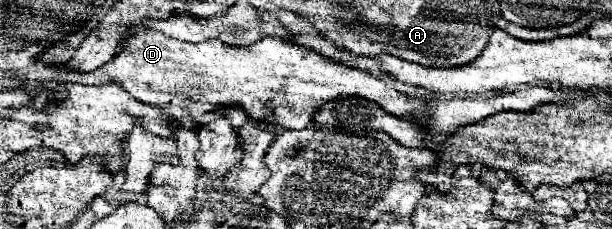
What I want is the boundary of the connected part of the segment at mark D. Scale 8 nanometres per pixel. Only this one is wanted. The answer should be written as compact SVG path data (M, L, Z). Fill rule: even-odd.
M151 29L137 33L131 41L127 41L123 51L117 53L113 61L109 61L107 65L103 65L103 67L99 67L91 73L79 73L79 71L67 71L65 67L57 69L57 67L43 65L35 73L31 73L27 79L43 81L43 83L83 83L83 85L115 83L115 85L123 87L127 93L131 93L135 99L139 99L147 105L159 105L161 109L167 109L177 119L181 119L181 117L201 117L203 113L209 113L211 109L215 109L215 105L227 105L227 101L239 101L239 105L243 105L243 109L247 109L247 115L251 115L255 121L273 123L273 125L283 127L283 129L305 129L311 123L311 109L315 109L315 105L323 105L323 101L333 101L335 97L363 97L363 99L377 103L387 113L395 113L395 115L419 113L419 109L431 109L431 115L433 115L431 125L435 125L435 141L431 141L431 145L441 145L443 137L447 137L447 133L451 133L451 129L455 129L455 125L471 125L471 123L477 123L477 121L481 121L489 115L501 113L501 111L531 111L539 105L553 103L555 97L561 97L565 101L575 101L583 95L579 91L555 91L551 87L529 87L529 89L499 95L499 97L493 97L493 99L465 97L465 99L451 99L451 101L421 101L421 99L409 99L407 95L395 91L387 81L379 81L365 71L351 69L351 67L345 67L345 65L335 63L335 61L327 61L319 53L309 51L305 47L297 47L289 41L279 39L279 37L265 37L257 43L251 43L251 45L245 45L245 47L235 47L235 45L227 45L227 43L221 43L221 41L203 41L203 43L195 45L195 43L185 43L185 41L167 37L163 33L155 33ZM169 95L177 95L183 103L169 103Z

